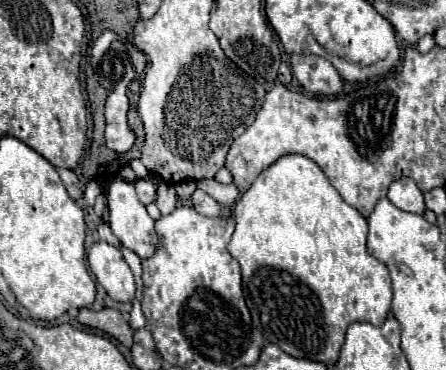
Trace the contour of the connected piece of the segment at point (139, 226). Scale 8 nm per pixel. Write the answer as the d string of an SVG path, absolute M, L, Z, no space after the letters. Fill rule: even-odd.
M116 179L108 187L108 211L110 229L124 247L140 257L150 257L156 251L158 237L154 231L154 219L136 197L132 181Z

